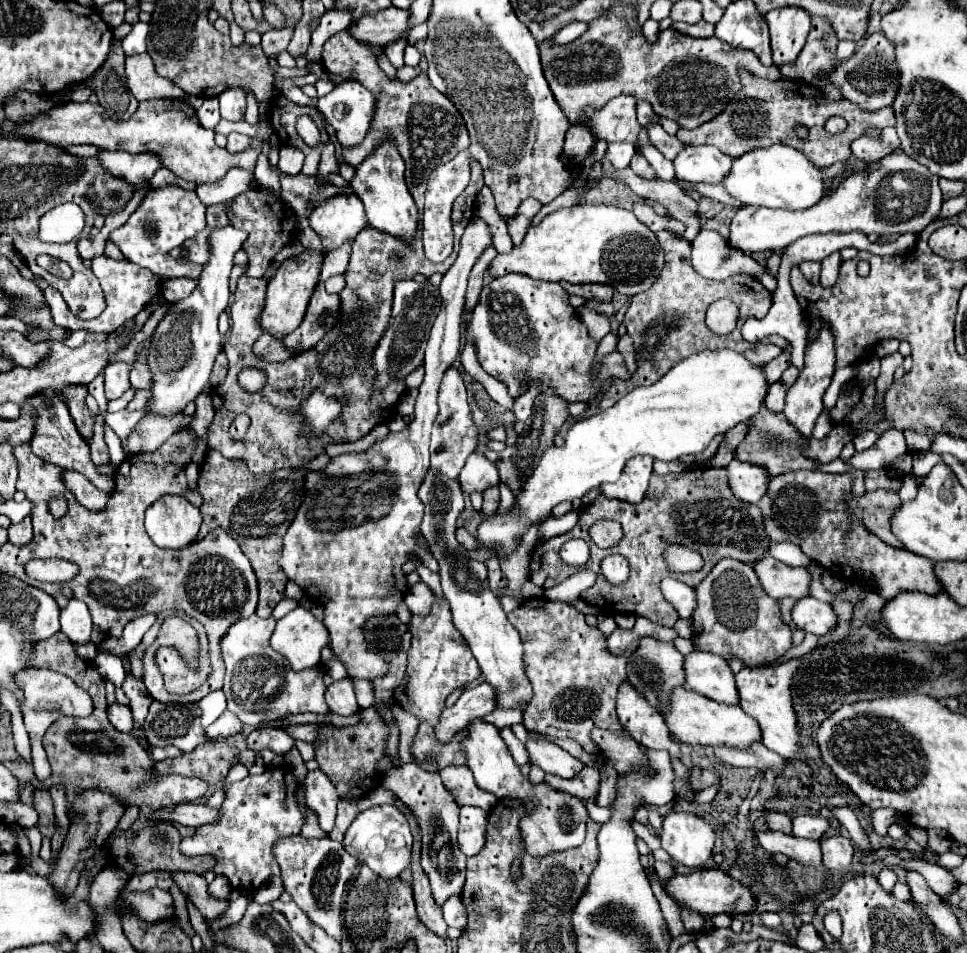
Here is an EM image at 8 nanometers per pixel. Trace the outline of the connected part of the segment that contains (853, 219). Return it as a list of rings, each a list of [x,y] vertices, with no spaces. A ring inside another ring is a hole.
[[[894,153],[878,163],[864,165],[864,169],[850,173],[840,181],[836,189],[828,189],[826,195],[810,209],[790,211],[790,209],[768,209],[768,207],[742,207],[730,223],[730,243],[744,253],[774,251],[784,249],[792,241],[812,235],[812,233],[850,233],[862,231],[866,235],[874,233],[878,237],[920,233],[928,223],[932,223],[942,209],[942,193],[938,187],[938,175],[932,175],[924,165],[908,159],[904,153]],[[894,177],[906,179],[900,187],[902,191],[888,191]],[[884,199],[898,199],[898,209],[884,209]]]

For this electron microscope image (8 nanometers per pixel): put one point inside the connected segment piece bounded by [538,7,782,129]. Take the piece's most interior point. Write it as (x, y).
(688, 80)

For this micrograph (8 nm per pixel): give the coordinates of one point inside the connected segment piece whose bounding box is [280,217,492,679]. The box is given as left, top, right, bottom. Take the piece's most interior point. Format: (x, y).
(354, 531)

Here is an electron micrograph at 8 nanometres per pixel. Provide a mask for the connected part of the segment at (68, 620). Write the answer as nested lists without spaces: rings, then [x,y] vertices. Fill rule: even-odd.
[[[70,599],[70,603],[60,610],[60,625],[72,643],[76,643],[76,645],[90,643],[92,619],[90,619],[88,607],[84,603]]]

